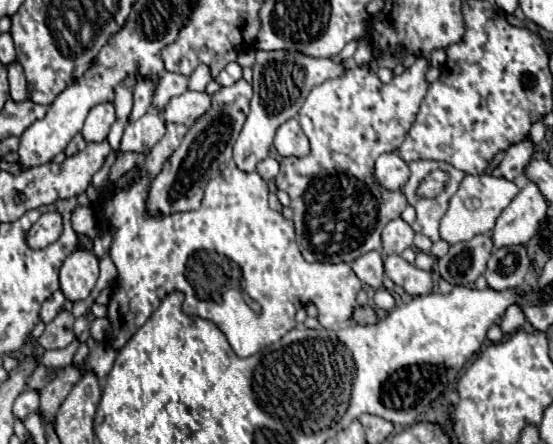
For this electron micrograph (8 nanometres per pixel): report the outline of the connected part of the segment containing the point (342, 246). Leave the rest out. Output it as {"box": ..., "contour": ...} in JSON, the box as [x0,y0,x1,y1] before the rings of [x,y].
{"box":[276,57,428,263],"contour":[[[418,57],[402,75],[394,75],[390,83],[382,83],[370,67],[348,69],[340,79],[330,79],[310,91],[302,109],[298,111],[298,123],[310,141],[310,153],[306,157],[284,157],[280,161],[280,173],[276,175],[276,187],[290,197],[290,209],[294,211],[296,243],[306,261],[320,263],[352,263],[360,255],[380,249],[380,233],[384,225],[406,209],[406,197],[402,191],[380,191],[374,177],[374,161],[382,153],[398,149],[416,119],[418,107],[428,89],[426,73],[428,61]]]}

